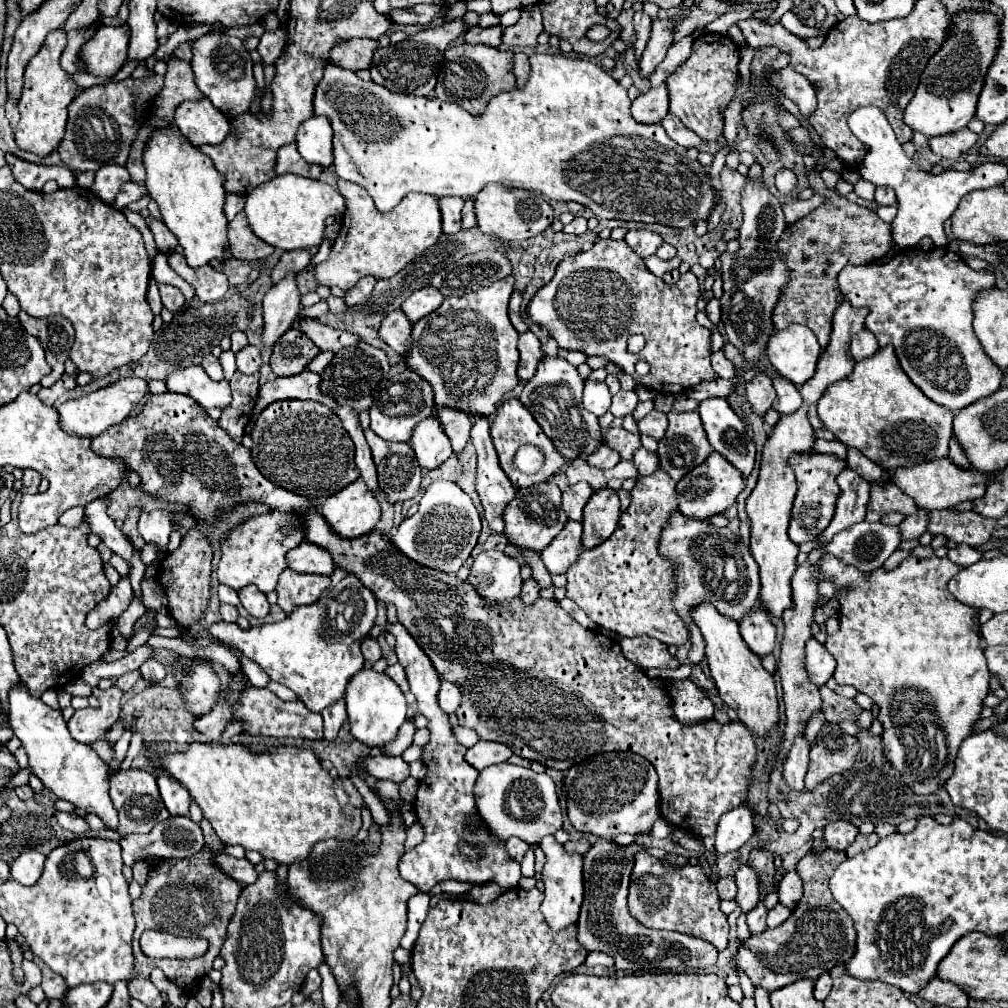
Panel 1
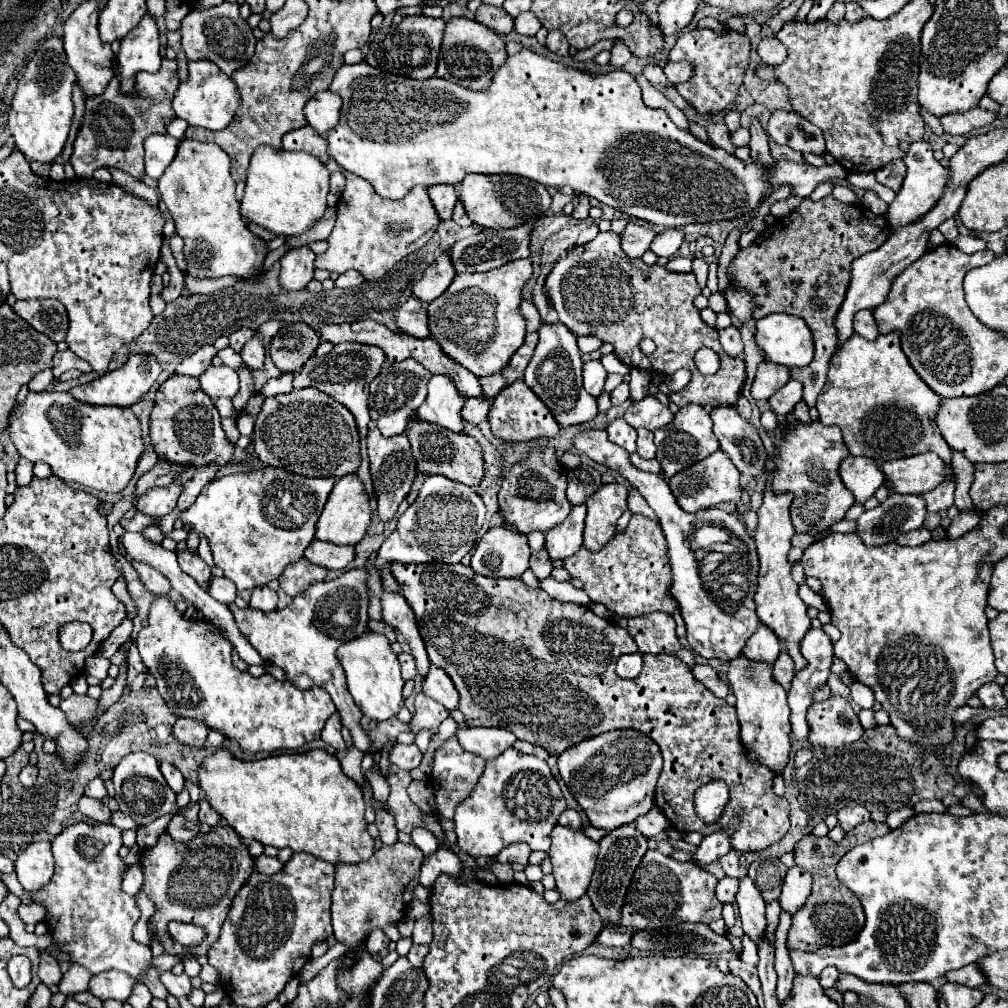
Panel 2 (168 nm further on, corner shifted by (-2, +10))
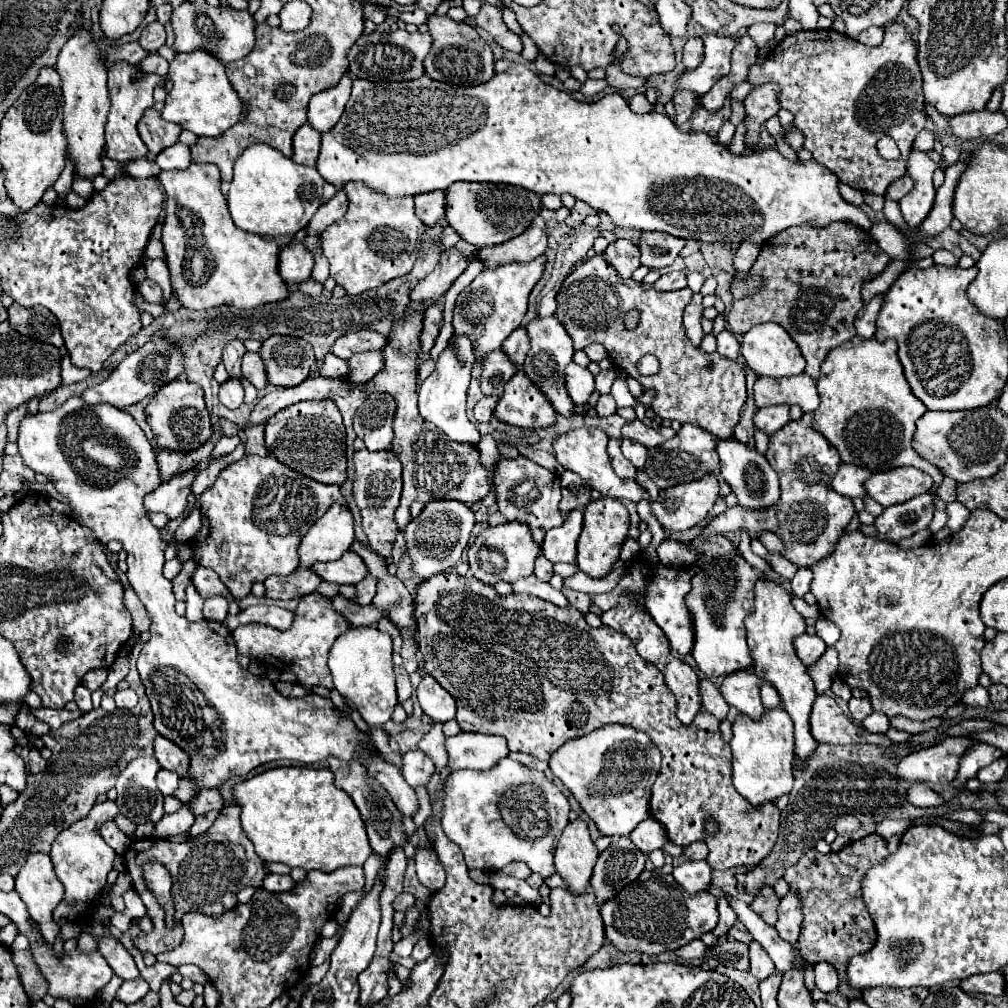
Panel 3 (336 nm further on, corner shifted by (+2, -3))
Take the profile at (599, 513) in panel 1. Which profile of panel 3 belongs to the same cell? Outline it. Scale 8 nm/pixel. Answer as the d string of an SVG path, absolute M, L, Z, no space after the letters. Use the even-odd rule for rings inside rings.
M601 497L597 501L591 501L585 507L583 531L577 543L577 567L593 579L601 579L609 575L613 569L613 563L619 559L619 551L627 535L629 535L629 513L619 499Z

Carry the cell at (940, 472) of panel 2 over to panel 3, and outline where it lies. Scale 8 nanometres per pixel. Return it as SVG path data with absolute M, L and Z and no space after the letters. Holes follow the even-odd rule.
M897 467L881 473L873 473L865 481L867 495L881 503L883 507L909 501L921 493L927 493L933 485L933 479L915 467Z

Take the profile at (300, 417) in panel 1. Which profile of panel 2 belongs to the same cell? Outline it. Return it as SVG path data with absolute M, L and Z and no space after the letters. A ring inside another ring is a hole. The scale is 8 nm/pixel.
M301 388L301 390L293 390L289 394L265 398L265 402L261 406L261 412L257 416L255 430L253 430L253 436L251 438L253 438L255 454L259 456L259 460L265 466L285 468L287 472L301 474L301 476L341 478L345 474L357 472L357 468L361 464L359 434L357 434L357 426L355 426L353 414L347 408L343 408L343 404L339 404L337 400L333 400L331 396L323 394L317 388ZM321 464L329 464L329 470L327 468L325 470L317 468Z

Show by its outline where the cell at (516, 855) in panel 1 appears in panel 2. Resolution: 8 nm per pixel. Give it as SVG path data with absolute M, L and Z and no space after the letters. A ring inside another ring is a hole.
M517 842L517 844L511 844L511 846L503 848L497 856L497 862L519 862L519 864L525 866L527 858L529 858L529 852L531 852L531 848L527 844Z

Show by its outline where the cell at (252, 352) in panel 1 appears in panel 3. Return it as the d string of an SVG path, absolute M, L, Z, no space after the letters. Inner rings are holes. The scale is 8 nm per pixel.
M245 353L241 371L243 371L243 379L247 379L249 383L253 383L255 389L263 389L267 385L265 365L263 365L259 353Z

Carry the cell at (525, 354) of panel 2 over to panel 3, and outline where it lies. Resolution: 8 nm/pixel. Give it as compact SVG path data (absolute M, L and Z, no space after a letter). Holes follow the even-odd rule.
M503 351L487 353L481 367L481 391L483 395L501 397L503 385L517 373L517 367L507 359Z

